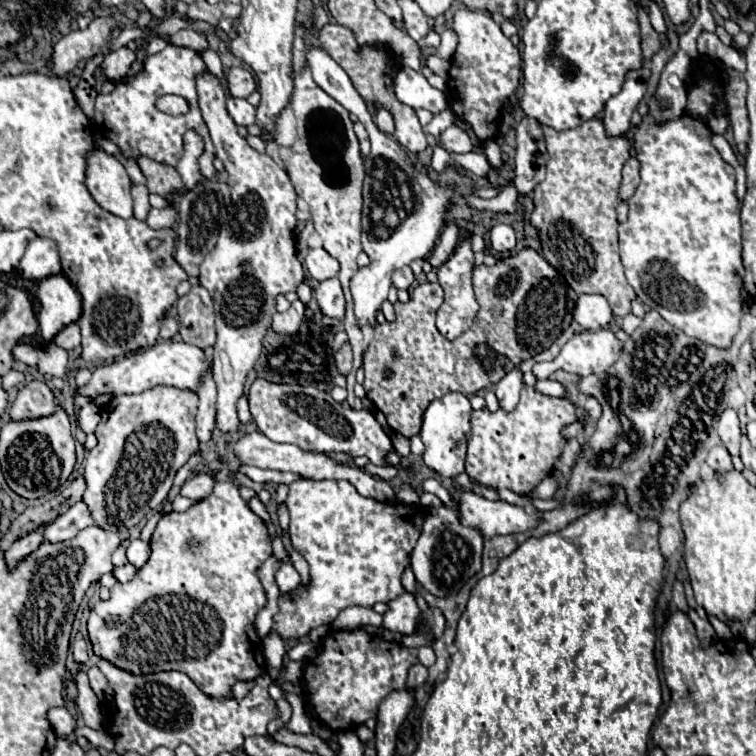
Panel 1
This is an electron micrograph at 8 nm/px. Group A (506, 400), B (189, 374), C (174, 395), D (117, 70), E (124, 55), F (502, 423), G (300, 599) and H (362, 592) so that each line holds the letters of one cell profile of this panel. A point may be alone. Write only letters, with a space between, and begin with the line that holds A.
A
B
C
D E
F
G H

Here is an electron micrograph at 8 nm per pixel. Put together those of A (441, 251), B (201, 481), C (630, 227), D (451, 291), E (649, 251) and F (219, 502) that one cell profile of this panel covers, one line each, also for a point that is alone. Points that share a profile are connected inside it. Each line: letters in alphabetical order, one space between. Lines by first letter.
A
B
C E
D
F

